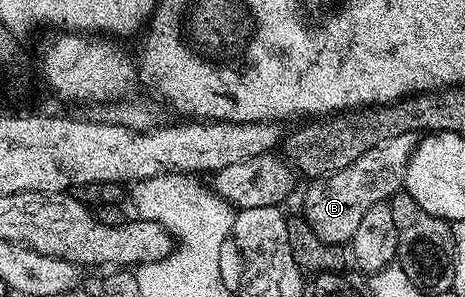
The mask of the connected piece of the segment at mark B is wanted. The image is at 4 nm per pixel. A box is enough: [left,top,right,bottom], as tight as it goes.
[301,133,415,246]

